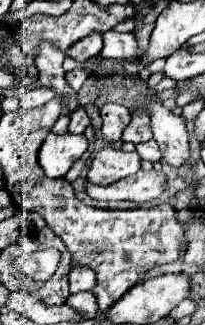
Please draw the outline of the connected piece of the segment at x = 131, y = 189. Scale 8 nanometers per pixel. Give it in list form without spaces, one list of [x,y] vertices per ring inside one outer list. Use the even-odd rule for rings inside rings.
[[[139,170],[137,174],[131,174],[129,178],[121,178],[109,186],[97,186],[91,182],[85,182],[85,190],[93,200],[131,200],[137,204],[151,202],[159,198],[165,190],[165,176],[163,172],[145,172]]]

